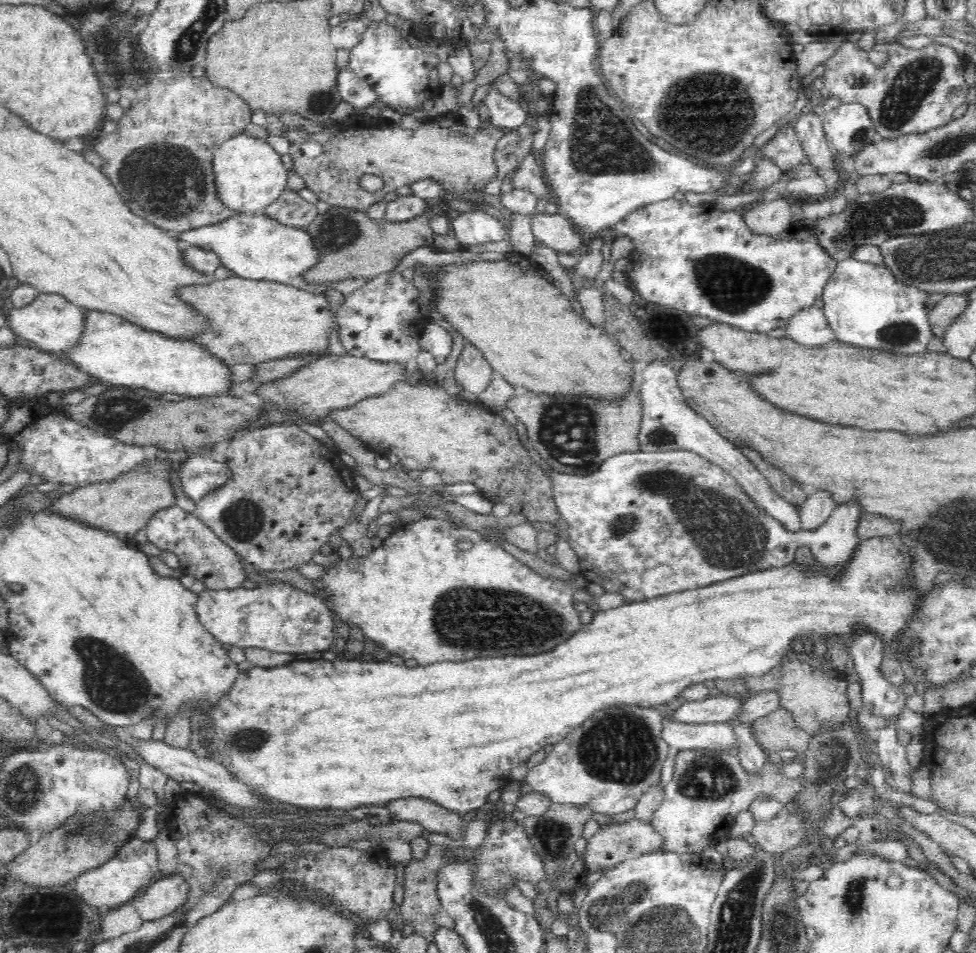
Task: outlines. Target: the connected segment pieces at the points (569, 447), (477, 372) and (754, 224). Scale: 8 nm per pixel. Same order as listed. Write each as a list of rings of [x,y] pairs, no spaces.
[[[632,388],[624,402],[600,402],[592,398],[564,398],[562,395],[546,395],[527,391],[514,395],[506,405],[517,420],[525,426],[527,438],[539,456],[558,473],[584,475],[596,472],[610,457],[625,451],[640,451],[639,428],[643,407],[638,398],[637,388]]]
[[[464,342],[455,370],[451,372],[464,391],[479,395],[490,384],[493,368],[483,352],[468,342]]]
[[[788,194],[765,198],[746,211],[744,220],[758,234],[781,234],[794,222],[791,201]]]

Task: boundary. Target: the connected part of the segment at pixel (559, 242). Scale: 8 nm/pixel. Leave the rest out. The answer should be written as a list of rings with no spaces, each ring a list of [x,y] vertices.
[[[558,213],[530,214],[530,230],[536,240],[544,242],[548,248],[558,252],[579,255],[587,244],[584,236],[579,236],[570,226],[570,221]]]

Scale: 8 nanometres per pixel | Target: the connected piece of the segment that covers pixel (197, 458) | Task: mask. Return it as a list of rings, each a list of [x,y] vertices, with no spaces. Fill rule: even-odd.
[[[201,453],[188,458],[179,473],[183,492],[194,503],[232,477],[233,469],[228,462],[217,462]]]

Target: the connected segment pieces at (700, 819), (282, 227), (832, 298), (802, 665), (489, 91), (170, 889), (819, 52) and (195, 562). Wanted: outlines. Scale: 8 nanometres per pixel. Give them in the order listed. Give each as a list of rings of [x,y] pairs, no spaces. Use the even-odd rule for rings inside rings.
[[[700,748],[699,750],[680,751],[675,759],[674,777],[666,785],[666,796],[661,806],[655,811],[650,820],[652,827],[665,838],[665,846],[662,850],[669,853],[702,853],[712,842],[718,838],[724,838],[726,832],[731,830],[739,813],[749,810],[754,801],[760,798],[769,798],[791,806],[798,794],[802,794],[806,788],[806,774],[790,777],[782,772],[778,761],[770,756],[763,770],[750,775],[742,767],[738,754],[730,754],[730,749],[716,751],[712,748]]]
[[[264,212],[252,215],[232,214],[230,218],[213,225],[187,230],[176,235],[179,240],[188,242],[192,246],[213,250],[221,258],[222,267],[233,271],[235,277],[239,278],[288,283],[318,295],[332,289],[341,292],[345,298],[356,290],[364,288],[364,285],[369,282],[365,277],[359,277],[346,278],[334,283],[306,283],[305,274],[314,266],[318,266],[318,262],[322,262],[320,247],[317,242],[314,242],[306,227],[288,226]]]
[[[853,256],[837,262],[822,299],[824,316],[838,341],[898,354],[922,354],[929,350],[927,345],[934,337],[928,322],[930,296],[898,282],[885,265],[861,262]]]
[[[794,650],[786,654],[786,658],[760,676],[740,676],[734,680],[714,680],[715,691],[724,694],[737,694],[748,698],[764,690],[775,690],[780,695],[780,707],[793,713],[797,725],[802,730],[816,731],[820,722],[844,723],[849,718],[851,706],[846,696],[846,680],[836,678],[836,672],[822,674],[807,661],[802,662]]]
[[[490,84],[484,93],[486,96],[483,99],[488,110],[490,126],[509,132],[532,120],[533,113],[530,108],[512,101],[500,93],[493,84]]]
[[[165,874],[157,877],[132,900],[142,920],[162,918],[186,900],[188,885],[182,875]]]
[[[847,34],[835,36],[830,42],[823,42],[823,37],[807,44],[803,51],[796,56],[798,62],[798,75],[804,77],[815,69],[817,65],[824,64],[846,41],[850,40]]]
[[[178,505],[158,510],[152,518],[149,518],[145,530],[150,543],[156,545],[161,551],[167,550],[177,554],[180,568],[187,575],[204,581],[207,589],[238,588],[238,586],[243,586],[242,583],[248,577],[242,568],[237,552],[226,545],[194,513],[184,511]]]

